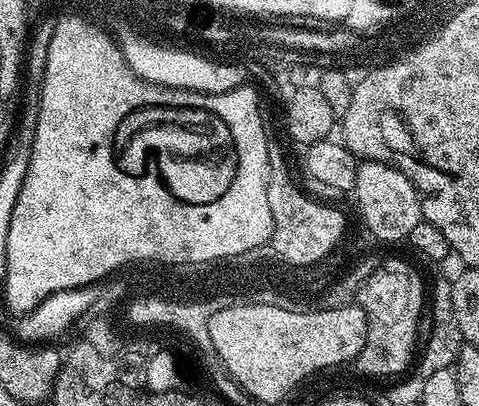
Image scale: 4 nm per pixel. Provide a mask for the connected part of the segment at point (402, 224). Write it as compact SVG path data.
M366 160L357 165L354 196L358 198L360 212L367 228L384 242L405 241L410 230L416 227L423 217L420 195L416 186L401 170L394 169L393 166L386 165L384 162Z

